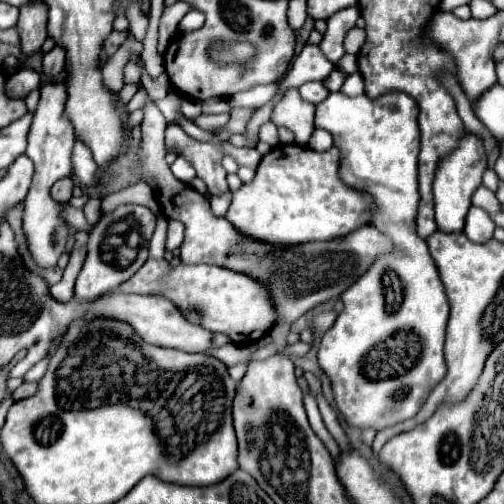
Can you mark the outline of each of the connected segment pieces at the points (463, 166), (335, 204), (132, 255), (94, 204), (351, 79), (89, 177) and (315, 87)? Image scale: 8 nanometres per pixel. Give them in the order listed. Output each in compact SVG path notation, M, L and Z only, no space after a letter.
M466 134L460 140L460 146L440 162L434 178L434 210L436 210L436 224L440 232L462 232L464 218L470 208L470 198L474 190L482 184L482 174L486 170L486 156L482 140L474 134Z
M280 144L260 162L250 184L232 192L228 222L238 234L272 246L296 246L306 242L326 242L346 236L372 220L372 198L366 192L346 186L340 176L340 150L306 150L300 144Z
M122 204L112 214L102 218L88 240L88 256L76 280L76 298L78 300L96 300L120 284L130 280L148 258L148 244L156 226L156 216L146 206Z
M90 198L90 200L86 202L86 206L84 206L84 216L86 216L86 220L88 220L90 224L98 222L98 218L100 218L100 200L98 200L98 198Z
M354 72L354 74L350 74L346 78L346 82L342 84L340 92L342 94L348 94L348 96L360 96L364 92L362 88L364 88L364 80L360 78L360 72Z
M76 140L76 146L74 146L74 174L78 176L78 180L86 188L92 184L96 170L98 170L98 166L94 164L90 150L80 140Z
M308 82L308 84L304 84L304 86L300 86L298 88L298 92L300 92L300 96L302 96L302 100L306 100L306 102L312 102L312 104L318 104L318 102L322 102L330 92L322 86L322 82Z

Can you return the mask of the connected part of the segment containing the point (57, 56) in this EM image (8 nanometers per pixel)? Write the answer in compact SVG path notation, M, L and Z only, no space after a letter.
M52 48L52 52L48 52L42 60L42 74L48 76L48 80L56 80L56 76L62 72L64 68L64 50L62 48Z

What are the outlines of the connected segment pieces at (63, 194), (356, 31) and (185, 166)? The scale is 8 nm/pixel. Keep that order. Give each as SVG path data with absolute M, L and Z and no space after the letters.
M72 178L58 180L58 182L52 186L52 196L54 196L58 202L68 202L68 200L72 198L72 188L74 188Z
M352 28L348 34L346 34L346 40L344 40L344 48L348 54L358 54L358 50L362 48L364 44L364 38L366 38L366 32L360 30L360 28Z
M178 156L176 162L170 166L170 170L184 184L190 184L190 180L194 178L194 168L192 168L192 164L184 156Z

